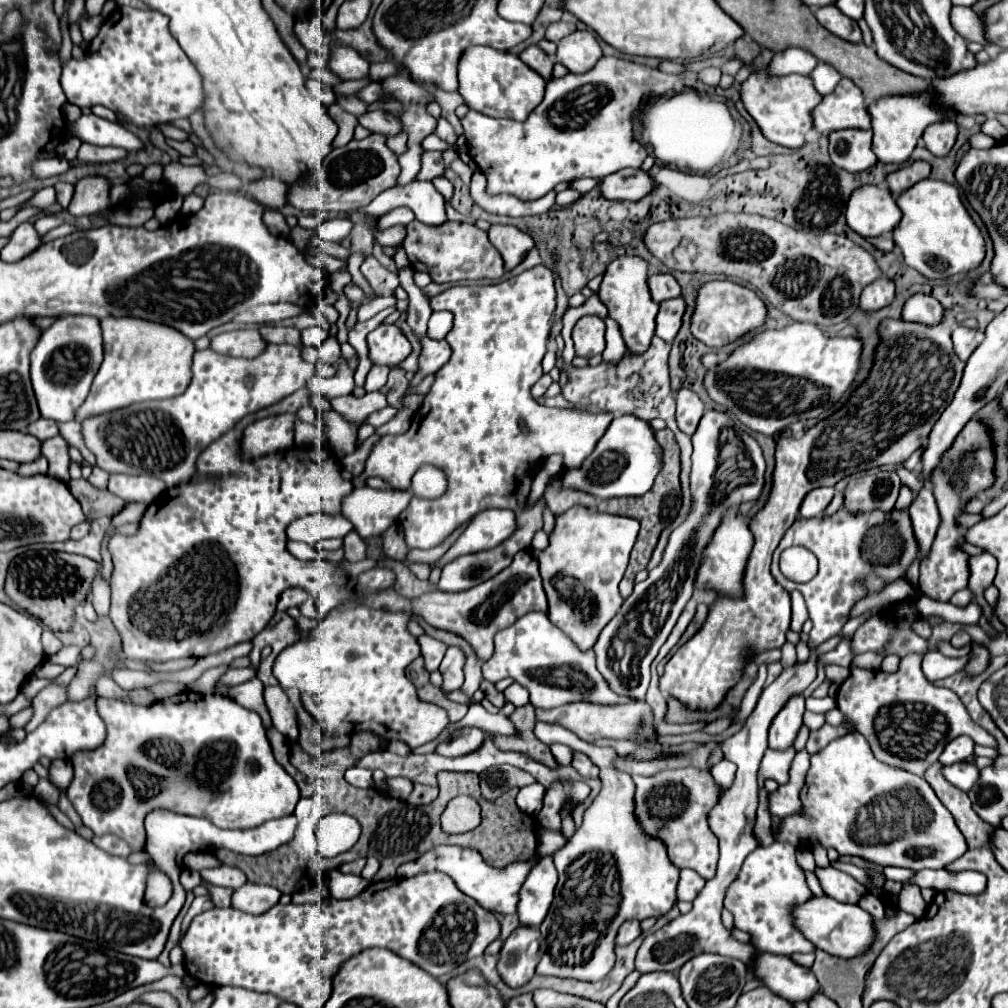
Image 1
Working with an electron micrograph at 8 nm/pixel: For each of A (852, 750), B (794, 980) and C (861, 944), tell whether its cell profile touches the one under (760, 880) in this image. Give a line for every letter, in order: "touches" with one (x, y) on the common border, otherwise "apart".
A: touches (787, 843)
B: touches (775, 954)
C: touches (799, 928)

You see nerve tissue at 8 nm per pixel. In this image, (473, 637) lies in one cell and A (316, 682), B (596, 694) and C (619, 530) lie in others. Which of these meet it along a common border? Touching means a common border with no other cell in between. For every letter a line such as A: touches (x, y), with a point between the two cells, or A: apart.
A: touches (385, 608)
B: touches (511, 626)
C: touches (542, 581)

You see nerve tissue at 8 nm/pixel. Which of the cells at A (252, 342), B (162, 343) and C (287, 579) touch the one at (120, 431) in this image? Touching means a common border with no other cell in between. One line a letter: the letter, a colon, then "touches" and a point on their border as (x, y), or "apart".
A: touches (235, 356)
B: touches (149, 400)
C: touches (240, 421)

